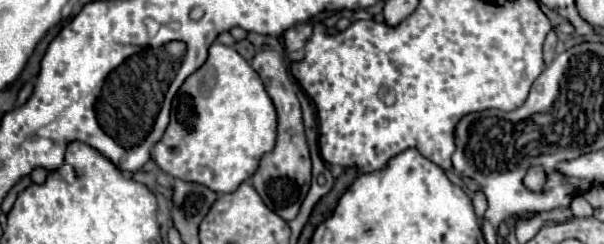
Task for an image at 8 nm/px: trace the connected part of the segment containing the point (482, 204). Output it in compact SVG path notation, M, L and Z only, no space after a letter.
M465 182L471 190L473 190L473 194L475 194L475 198L473 198L473 204L475 204L475 212L477 212L477 216L479 218L483 218L483 214L485 214L485 210L487 210L487 202L485 202L485 196L481 194L481 190L477 190L473 184L469 184L469 182Z

